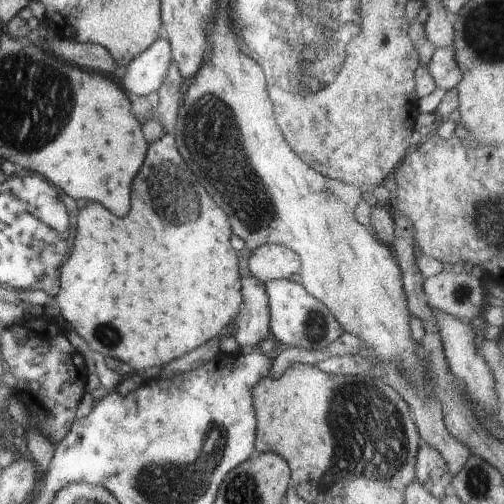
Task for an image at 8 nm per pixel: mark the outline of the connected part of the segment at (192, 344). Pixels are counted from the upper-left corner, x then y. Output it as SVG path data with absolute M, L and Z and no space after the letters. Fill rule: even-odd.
M163 134L162 138L158 138L156 142L152 142L148 146L146 160L144 160L138 176L134 178L134 184L132 184L132 208L130 208L126 218L116 218L106 208L102 208L102 204L92 204L92 202L86 204L78 212L78 226L76 226L78 232L76 232L74 248L72 248L72 254L68 256L68 260L60 268L60 294L52 298L52 304L60 310L64 320L71 324L76 334L80 334L80 338L86 340L86 344L92 350L96 350L104 356L112 356L116 360L122 360L132 368L142 368L142 370L152 368L152 366L160 368L160 366L164 366L176 358L180 358L182 354L192 352L194 348L202 346L210 338L222 336L222 330L224 331L240 312L244 300L241 293L241 274L239 271L240 252L234 250L230 244L230 237L233 232L228 218L227 214L224 214L214 204L210 194L206 192L182 156L178 154L174 135Z

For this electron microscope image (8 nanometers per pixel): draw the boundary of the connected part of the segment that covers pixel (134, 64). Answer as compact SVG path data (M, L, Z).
M162 35L126 66L122 77L124 88L130 95L136 96L158 92L170 72L172 61L172 46L168 38Z

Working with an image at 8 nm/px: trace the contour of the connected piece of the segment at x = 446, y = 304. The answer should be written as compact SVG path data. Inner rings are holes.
M457 268L454 272L442 271L425 279L424 292L429 306L436 312L475 324L484 304L485 289L481 282L482 277Z

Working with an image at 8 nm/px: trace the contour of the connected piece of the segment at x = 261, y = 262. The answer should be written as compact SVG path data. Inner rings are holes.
M268 244L252 251L248 265L250 273L263 284L269 280L291 279L300 266L300 260L286 246Z

